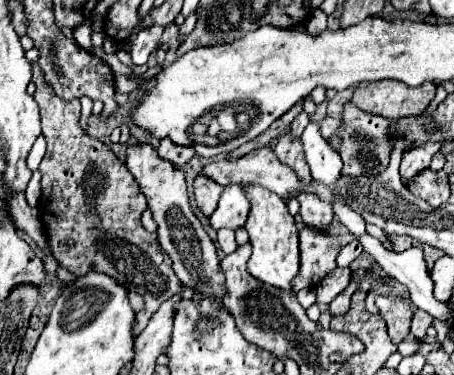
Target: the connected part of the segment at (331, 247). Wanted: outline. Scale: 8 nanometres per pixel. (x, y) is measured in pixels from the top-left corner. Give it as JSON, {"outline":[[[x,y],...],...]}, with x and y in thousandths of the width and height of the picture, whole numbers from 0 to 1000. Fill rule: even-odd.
{"outline":[[[667,608],[659,619],[663,725],[645,747],[645,779],[698,763],[725,725],[742,715],[738,704],[742,672],[778,640],[786,640],[786,632],[771,621],[729,629],[716,619],[689,619],[689,608]]]}

